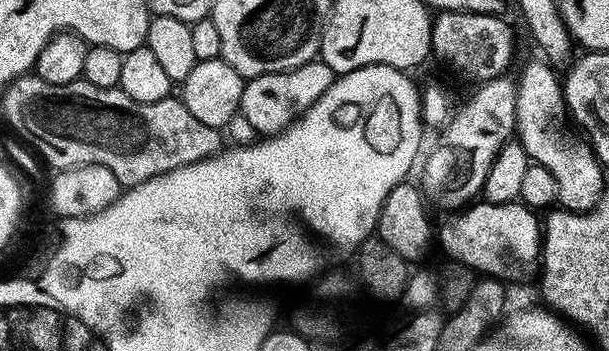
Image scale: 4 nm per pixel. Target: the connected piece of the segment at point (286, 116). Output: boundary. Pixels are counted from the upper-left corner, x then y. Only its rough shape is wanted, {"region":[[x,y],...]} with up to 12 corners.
{"region":[[314,61],[254,75],[240,114],[262,136],[284,131],[335,76]]}

